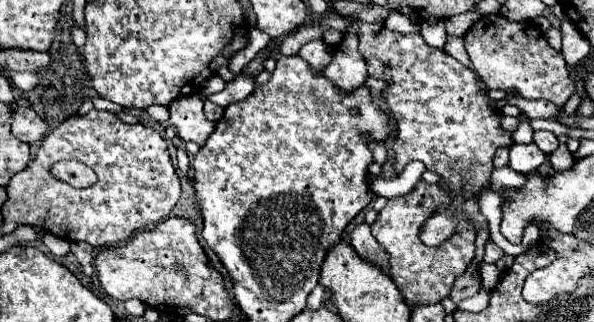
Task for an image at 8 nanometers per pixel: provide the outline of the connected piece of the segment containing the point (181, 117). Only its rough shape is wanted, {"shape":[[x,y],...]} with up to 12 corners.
{"shape":[[178,97],[168,119],[184,141],[202,145],[214,123],[202,113],[202,99]]}

